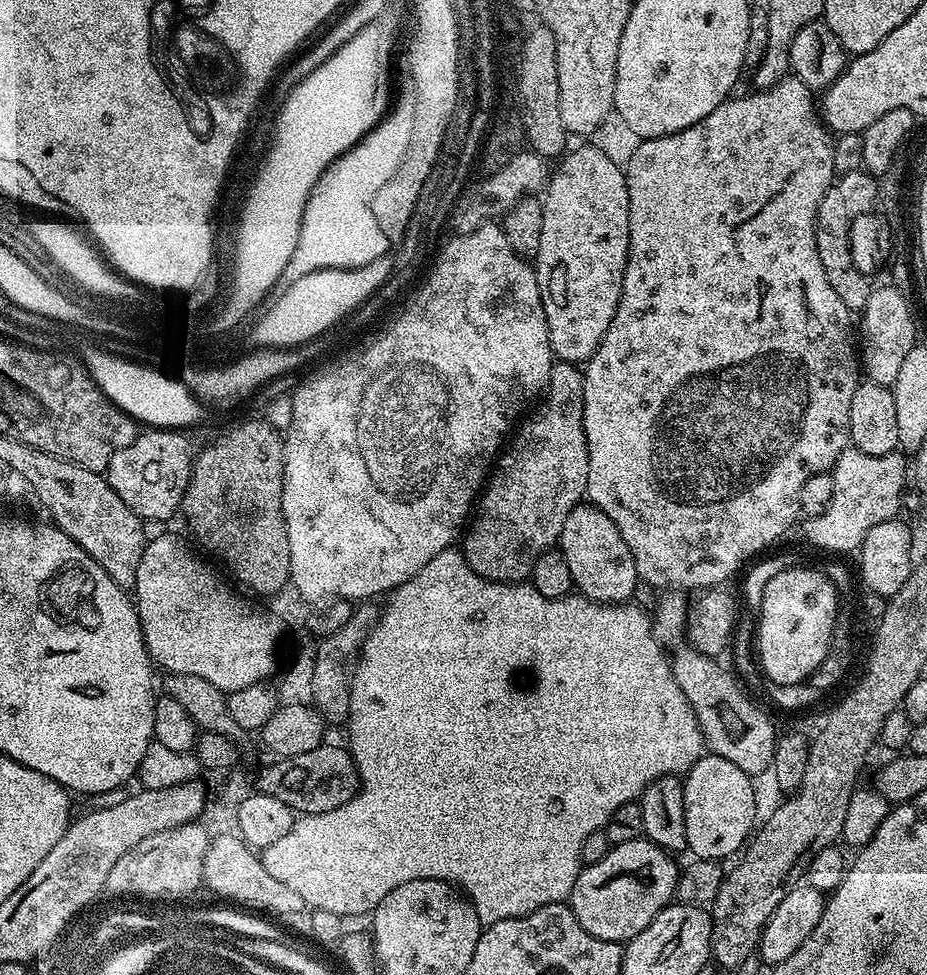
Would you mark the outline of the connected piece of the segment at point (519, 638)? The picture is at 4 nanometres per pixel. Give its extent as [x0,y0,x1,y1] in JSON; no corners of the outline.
[260,547,706,926]

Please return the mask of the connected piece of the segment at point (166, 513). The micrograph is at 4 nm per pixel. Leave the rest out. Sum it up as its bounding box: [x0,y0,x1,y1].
[106,427,194,522]

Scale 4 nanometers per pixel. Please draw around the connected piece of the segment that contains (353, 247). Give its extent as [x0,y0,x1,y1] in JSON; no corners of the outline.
[282,112,412,285]

